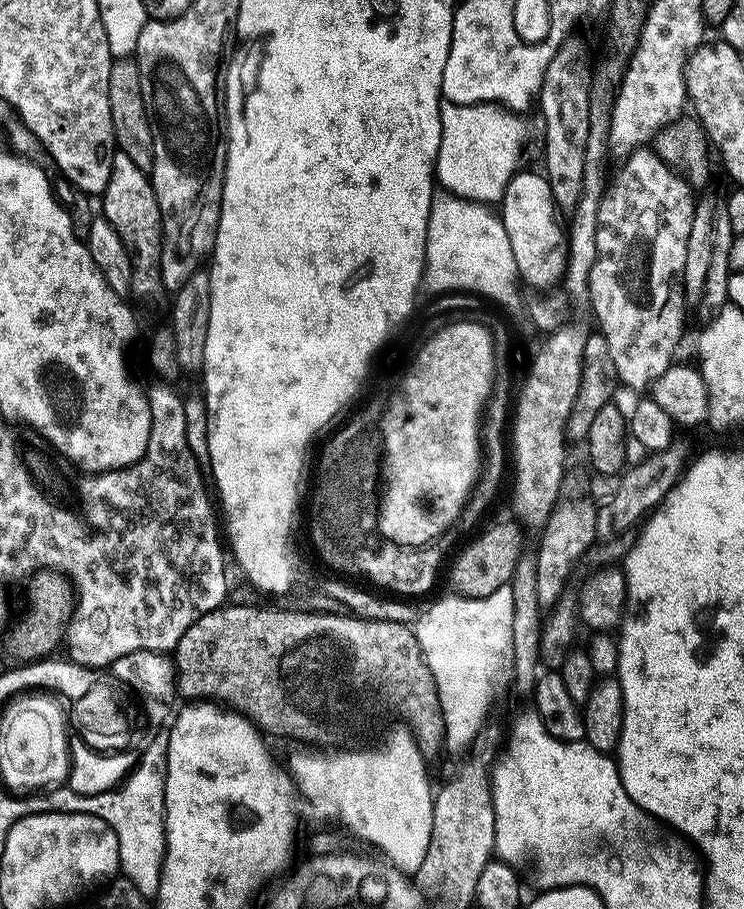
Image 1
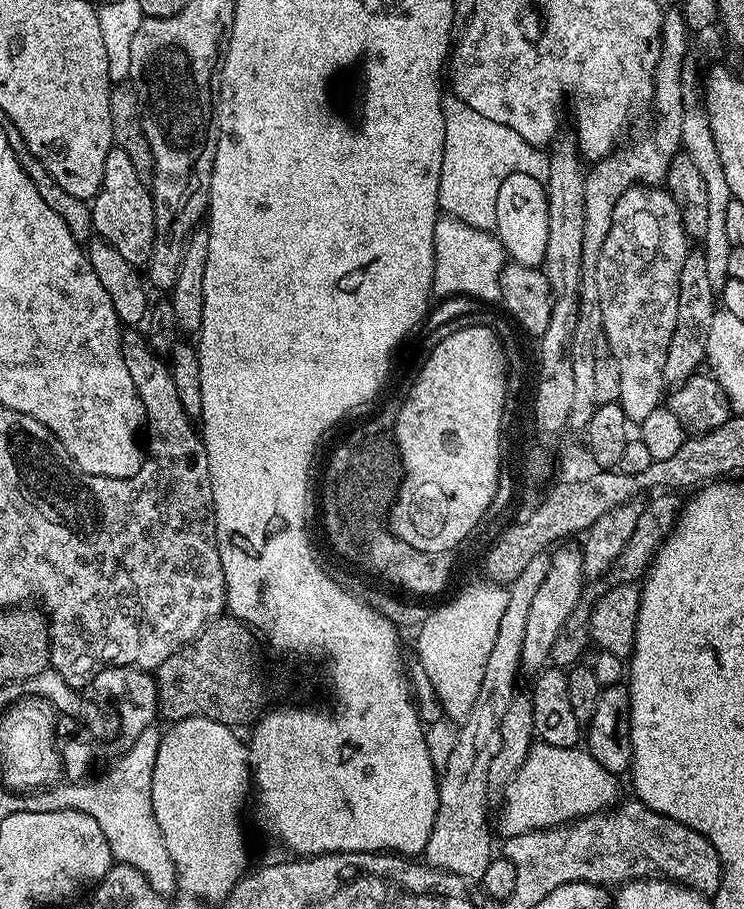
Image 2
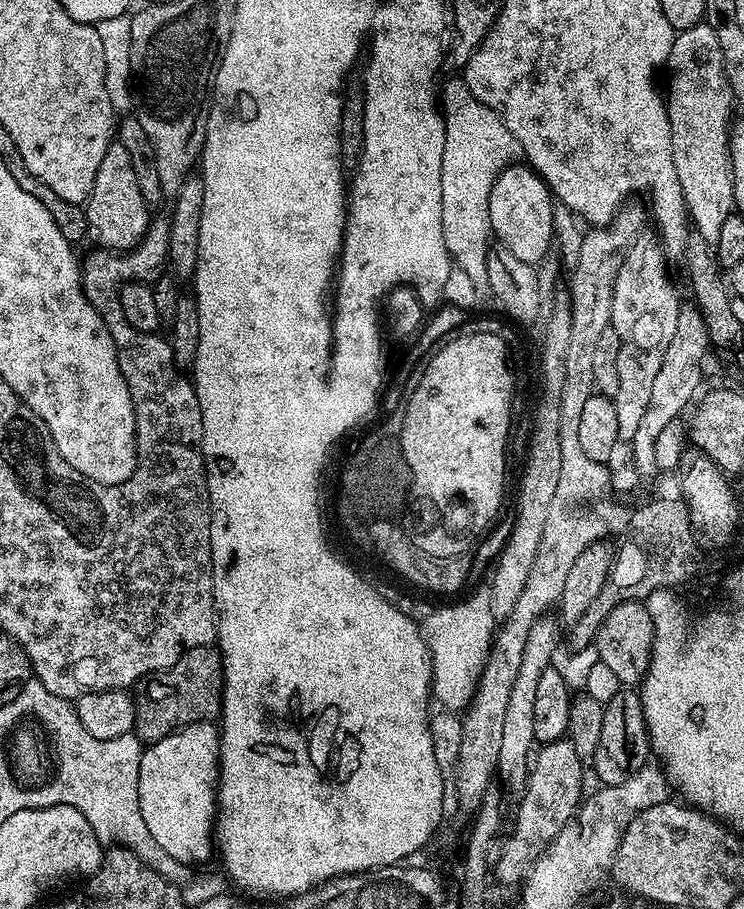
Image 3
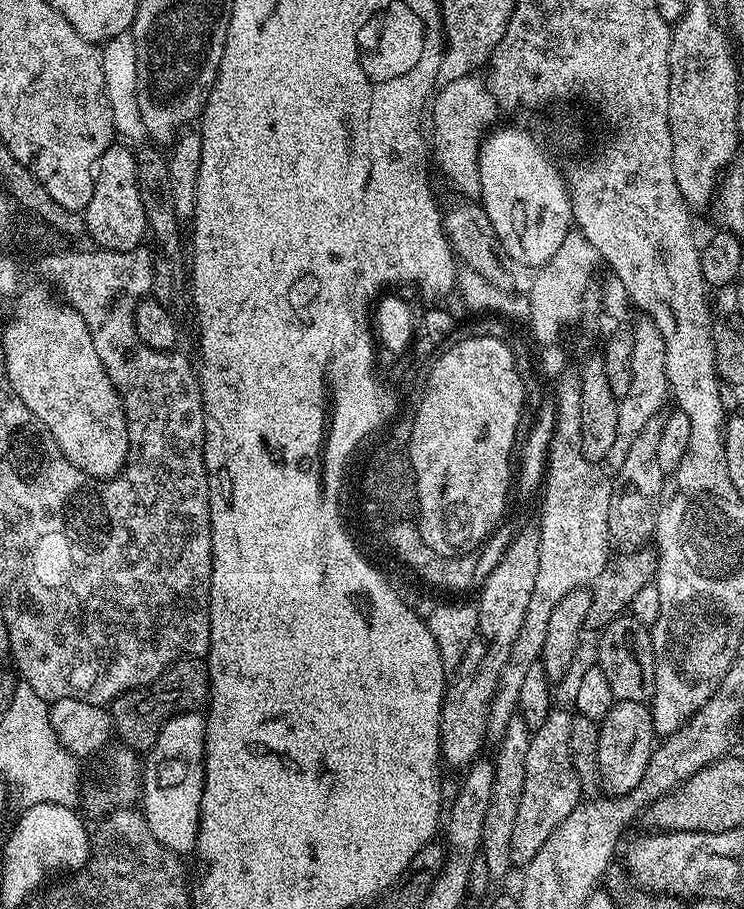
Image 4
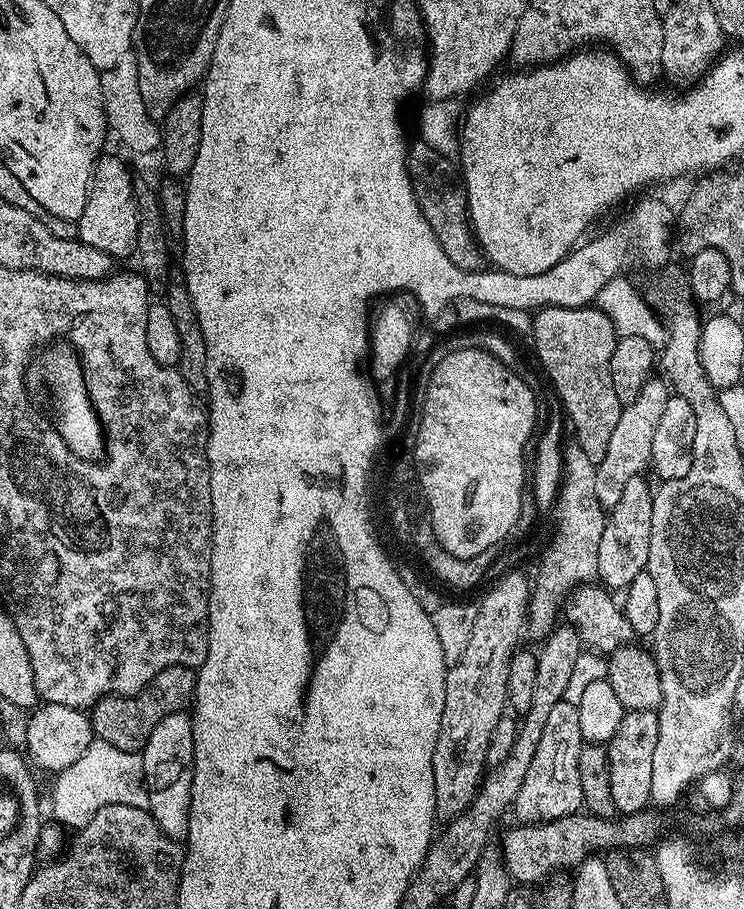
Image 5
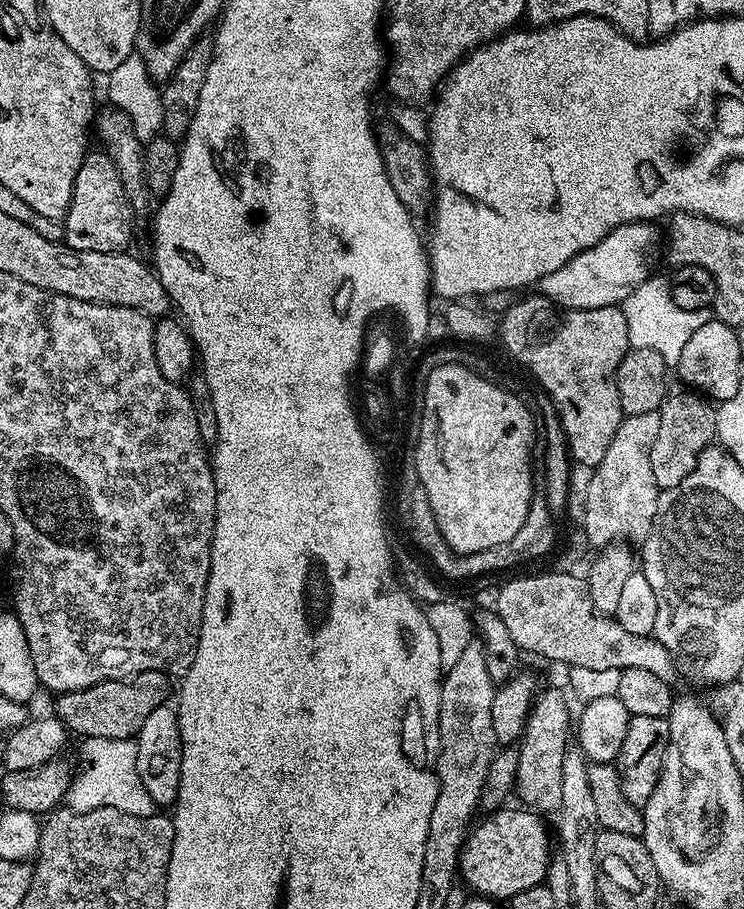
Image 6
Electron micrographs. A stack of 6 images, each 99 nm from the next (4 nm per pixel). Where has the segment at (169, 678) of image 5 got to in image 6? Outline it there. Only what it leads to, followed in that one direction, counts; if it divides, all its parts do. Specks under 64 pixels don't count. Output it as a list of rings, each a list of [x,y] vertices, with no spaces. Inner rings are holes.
[[[139,672],[127,680],[107,680],[80,692],[61,692],[55,697],[54,715],[64,723],[69,733],[81,732],[81,737],[126,739],[139,736],[142,722],[150,718],[151,712],[158,710],[169,699],[169,677],[159,672]]]

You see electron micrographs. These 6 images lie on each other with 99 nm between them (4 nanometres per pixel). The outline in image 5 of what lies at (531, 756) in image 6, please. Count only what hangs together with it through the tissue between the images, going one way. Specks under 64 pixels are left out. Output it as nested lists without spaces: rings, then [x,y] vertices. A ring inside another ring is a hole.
[[[560,700],[558,706],[550,709],[542,739],[538,742],[538,750],[530,762],[530,770],[526,770],[526,779],[522,782],[522,790],[518,790],[518,798],[514,805],[516,820],[526,824],[544,824],[548,820],[557,820],[577,815],[584,808],[582,798],[582,782],[578,778],[578,754],[585,743],[582,730],[578,730],[578,710],[570,702]]]

